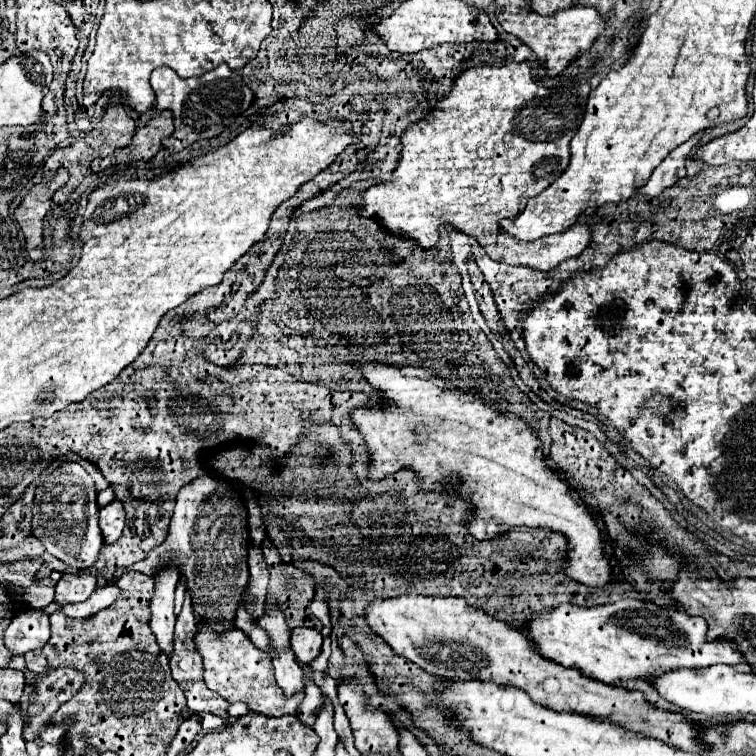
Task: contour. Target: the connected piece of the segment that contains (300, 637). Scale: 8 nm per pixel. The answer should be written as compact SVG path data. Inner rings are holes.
M295 628L291 634L291 648L303 664L311 664L321 652L323 638L313 628Z

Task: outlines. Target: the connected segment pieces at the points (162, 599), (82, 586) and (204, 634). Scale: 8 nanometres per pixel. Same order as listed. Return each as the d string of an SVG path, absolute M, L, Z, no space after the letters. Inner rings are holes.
M165 568L157 572L155 578L155 598L153 598L153 620L151 630L157 636L157 642L165 654L171 652L173 646L173 628L175 628L175 614L173 614L173 600L177 588L177 568Z
M87 572L63 574L61 580L55 586L55 602L59 606L73 604L73 602L83 602L93 594L95 584L97 584L95 576L91 576Z
M199 624L197 650L201 652L203 664L205 664L205 684L227 702L245 702L251 712L271 716L271 718L297 714L303 694L295 694L291 698L283 696L281 688L275 684L271 656L257 650L253 642L247 638L247 634L241 632L239 628L217 634L213 632L211 624Z

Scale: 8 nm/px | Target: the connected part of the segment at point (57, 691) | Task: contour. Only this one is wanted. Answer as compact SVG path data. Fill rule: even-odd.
M57 668L45 678L37 676L37 694L29 704L31 724L25 728L23 738L37 740L41 728L49 726L49 716L53 716L61 704L71 700L83 684L85 674L75 668Z

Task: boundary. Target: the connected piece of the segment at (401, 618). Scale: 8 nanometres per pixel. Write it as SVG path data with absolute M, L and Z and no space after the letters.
M423 594L377 598L365 608L365 620L397 656L417 664L433 676L445 680L491 680L495 684L515 686L525 690L533 702L545 708L607 718L631 732L641 732L687 752L705 754L705 746L695 738L699 726L687 722L681 714L653 708L645 702L641 692L597 684L595 680L585 680L575 668L561 668L561 664L545 660L535 652L523 632L465 604L463 598Z

